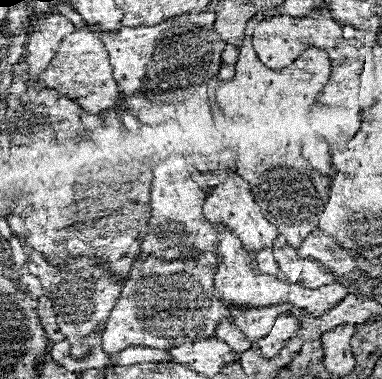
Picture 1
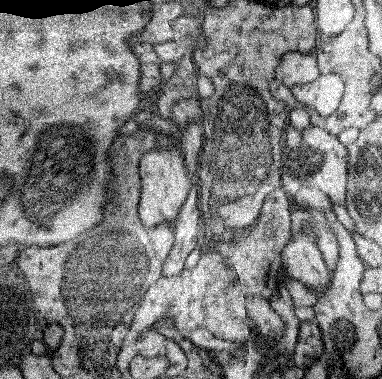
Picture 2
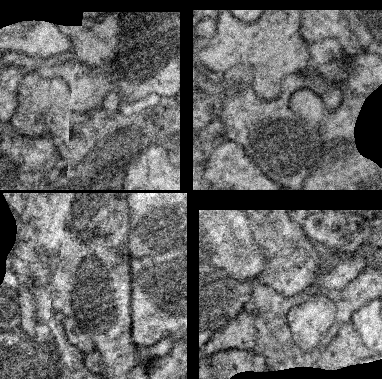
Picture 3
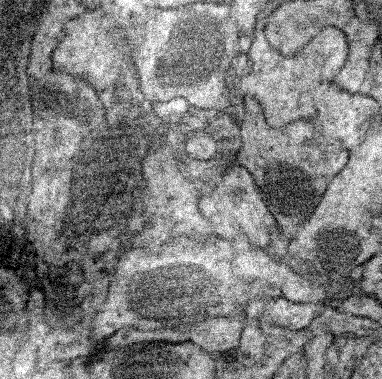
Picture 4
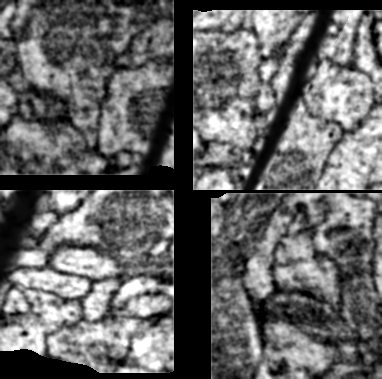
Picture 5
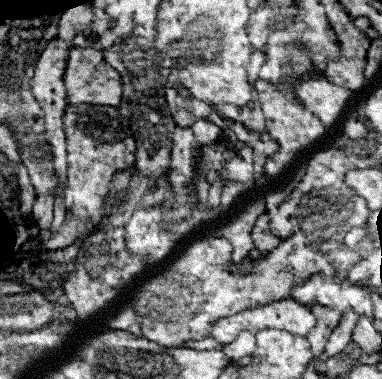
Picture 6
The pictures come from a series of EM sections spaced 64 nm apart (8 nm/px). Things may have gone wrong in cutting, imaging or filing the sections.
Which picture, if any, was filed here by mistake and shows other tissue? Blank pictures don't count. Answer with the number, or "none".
2

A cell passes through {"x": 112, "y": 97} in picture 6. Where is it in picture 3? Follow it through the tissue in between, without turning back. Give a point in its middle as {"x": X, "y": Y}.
{"x": 46, "y": 108}

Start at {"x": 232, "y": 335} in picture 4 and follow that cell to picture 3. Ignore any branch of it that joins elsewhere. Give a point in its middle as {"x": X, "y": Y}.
{"x": 241, "y": 333}

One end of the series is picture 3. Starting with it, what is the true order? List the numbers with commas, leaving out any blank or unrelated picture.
3, 1, 4, 5, 6

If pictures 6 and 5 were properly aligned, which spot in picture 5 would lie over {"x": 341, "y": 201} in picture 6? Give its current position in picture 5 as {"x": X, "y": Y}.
{"x": 150, "y": 206}

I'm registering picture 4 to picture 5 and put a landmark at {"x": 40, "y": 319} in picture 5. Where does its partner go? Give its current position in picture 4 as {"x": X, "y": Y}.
{"x": 269, "y": 360}

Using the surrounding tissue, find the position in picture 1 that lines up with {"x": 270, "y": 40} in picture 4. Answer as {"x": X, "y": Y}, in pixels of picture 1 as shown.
{"x": 259, "y": 52}

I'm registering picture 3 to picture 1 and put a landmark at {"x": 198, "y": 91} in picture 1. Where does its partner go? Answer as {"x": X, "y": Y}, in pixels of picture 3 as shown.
{"x": 172, "y": 62}

